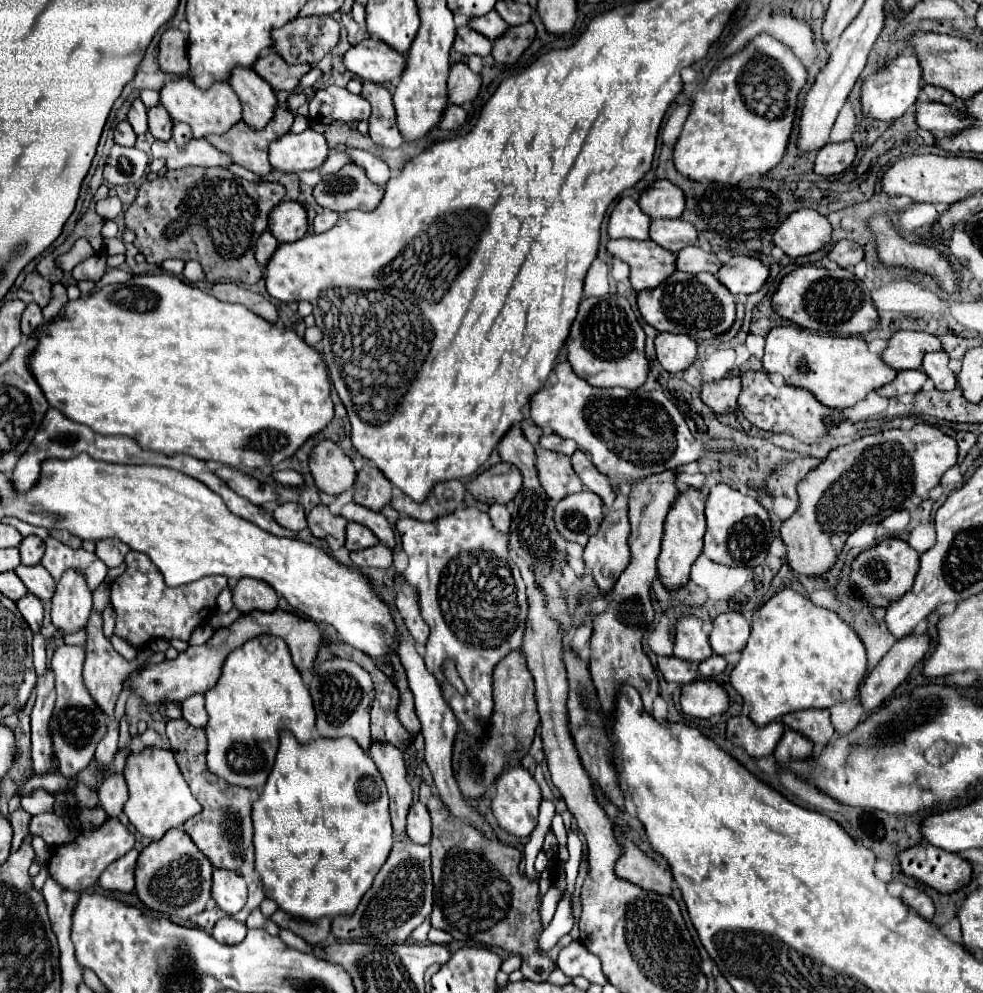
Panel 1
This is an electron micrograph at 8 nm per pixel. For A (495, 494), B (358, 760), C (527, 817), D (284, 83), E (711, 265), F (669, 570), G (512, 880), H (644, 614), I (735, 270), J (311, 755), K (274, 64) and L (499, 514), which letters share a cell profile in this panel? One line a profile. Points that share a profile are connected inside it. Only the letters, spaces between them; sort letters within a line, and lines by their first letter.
A
B J
C
D K
E
F
G
H
I
L

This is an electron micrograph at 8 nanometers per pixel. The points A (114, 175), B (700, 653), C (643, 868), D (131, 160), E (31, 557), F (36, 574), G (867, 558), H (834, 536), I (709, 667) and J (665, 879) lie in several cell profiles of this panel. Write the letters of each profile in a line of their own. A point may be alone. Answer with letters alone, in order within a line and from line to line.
A D
B
C J
E
F
G
H
I

